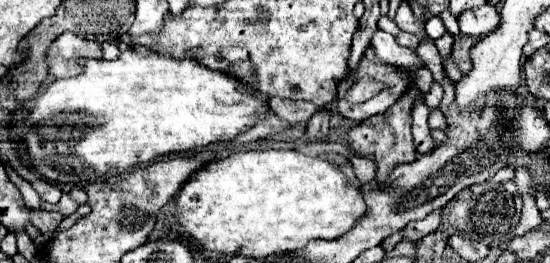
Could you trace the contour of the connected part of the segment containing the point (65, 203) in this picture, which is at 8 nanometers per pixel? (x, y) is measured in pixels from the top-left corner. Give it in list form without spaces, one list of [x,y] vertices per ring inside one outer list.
[[[63,193],[60,201],[57,204],[50,204],[48,202],[42,202],[42,209],[50,212],[58,212],[64,217],[68,217],[73,214],[79,205],[74,202],[68,193]]]

